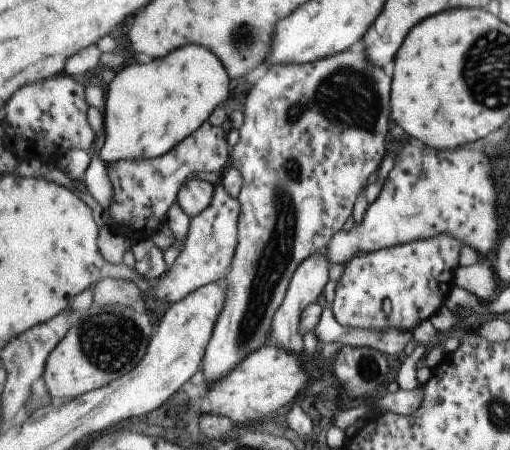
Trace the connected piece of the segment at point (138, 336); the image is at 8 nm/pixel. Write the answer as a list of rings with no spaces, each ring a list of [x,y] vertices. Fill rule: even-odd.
[[[93,305],[72,323],[68,335],[48,358],[44,382],[56,398],[76,398],[80,394],[109,386],[130,374],[144,360],[152,341],[152,316],[146,308],[123,305]]]

